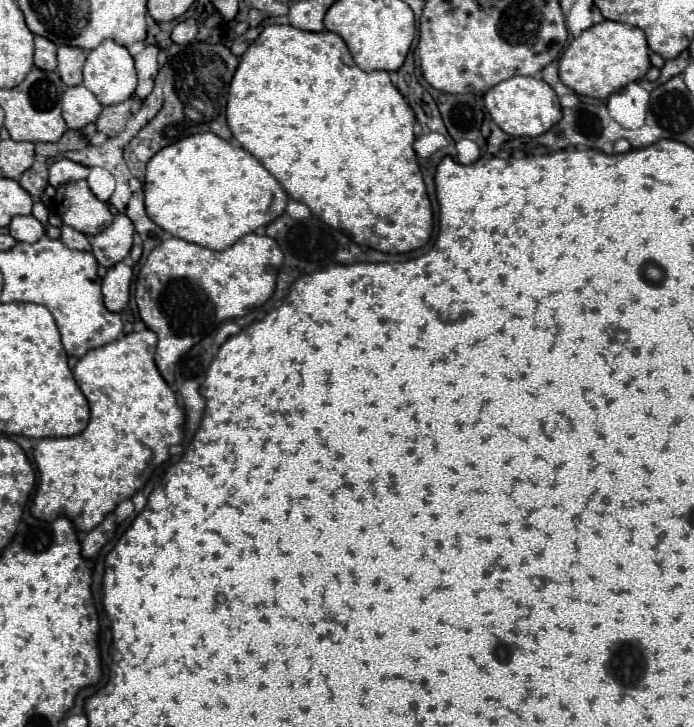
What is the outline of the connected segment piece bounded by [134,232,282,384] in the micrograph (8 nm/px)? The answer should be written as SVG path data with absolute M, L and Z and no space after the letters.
M254 232L222 252L182 238L168 238L148 254L138 274L134 296L140 320L158 336L154 362L168 384L174 384L176 362L192 346L216 332L224 320L244 316L274 294L280 264L282 250L278 242Z

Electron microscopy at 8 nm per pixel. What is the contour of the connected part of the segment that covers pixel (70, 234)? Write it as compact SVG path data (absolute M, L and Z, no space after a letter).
M70 226L62 228L62 242L74 250L84 250L84 252L90 250L90 238L86 234L70 228Z

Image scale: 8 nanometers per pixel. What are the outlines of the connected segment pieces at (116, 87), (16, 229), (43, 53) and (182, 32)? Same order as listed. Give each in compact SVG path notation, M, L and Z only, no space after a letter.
M104 40L98 48L88 52L82 84L104 106L128 100L136 88L134 60L126 48Z
M16 216L10 224L10 236L18 242L36 242L44 234L42 224L34 216Z
M36 36L36 50L34 50L34 66L38 70L56 70L56 46L50 44L50 40L42 40L42 36Z
M190 18L190 20L180 20L176 26L174 26L174 30L172 30L172 42L176 42L176 44L186 44L186 42L190 42L192 38L194 38L194 34L196 34L196 22Z

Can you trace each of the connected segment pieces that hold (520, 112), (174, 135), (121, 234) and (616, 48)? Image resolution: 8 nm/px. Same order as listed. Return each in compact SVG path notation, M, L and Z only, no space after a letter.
M512 76L500 82L486 92L484 102L492 120L506 134L512 134L512 136L538 136L562 118L558 96L544 80L536 76Z
M192 42L184 52L176 54L170 60L164 84L162 112L150 124L146 124L146 128L142 128L142 132L138 132L138 136L134 136L124 148L124 160L128 162L128 168L136 178L144 180L146 164L158 150L176 144L186 136L212 132L224 138L226 142L232 142L232 132L228 130L224 118L224 106L226 106L228 84L234 76L236 66L238 58L226 46L208 42Z
M118 214L108 228L92 238L92 254L96 262L104 268L112 268L114 264L122 262L132 248L132 236L132 222L126 216Z
M602 20L600 24L584 30L568 44L558 62L558 76L562 84L570 86L570 90L574 90L576 94L608 98L612 92L624 88L628 82L644 78L648 68L650 60L644 32L624 22Z

